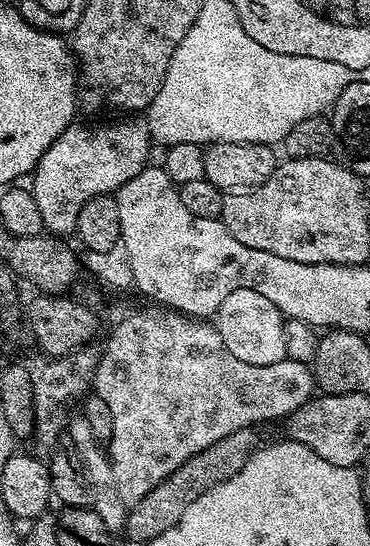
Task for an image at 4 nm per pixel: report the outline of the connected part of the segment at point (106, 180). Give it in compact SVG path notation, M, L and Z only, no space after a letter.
M130 115L115 125L78 125L71 123L44 151L32 174L32 192L40 215L44 215L46 229L54 235L73 234L80 207L93 197L117 194L119 187L128 183L142 169L150 157L150 126L145 120L137 121Z

